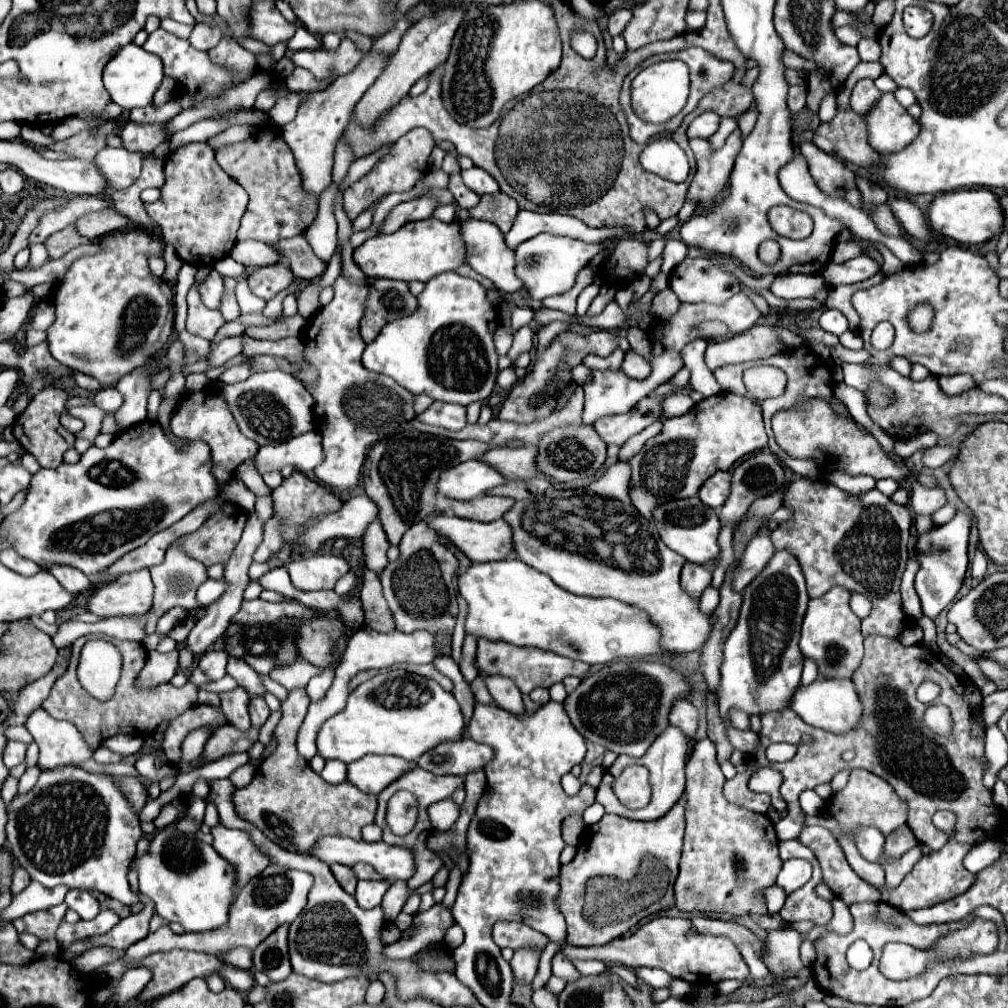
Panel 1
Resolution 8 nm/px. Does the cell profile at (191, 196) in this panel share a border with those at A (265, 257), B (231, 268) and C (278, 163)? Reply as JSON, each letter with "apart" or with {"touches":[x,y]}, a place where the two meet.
{"A":{"touches":[233,247]},"B":{"touches":[219,260]},"C":{"touches":[240,185]}}

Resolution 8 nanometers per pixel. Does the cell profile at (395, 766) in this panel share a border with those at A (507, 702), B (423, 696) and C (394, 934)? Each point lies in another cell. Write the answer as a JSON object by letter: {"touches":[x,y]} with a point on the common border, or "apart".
{"A":"apart","B":{"touches":[383,754]},"C":"apart"}

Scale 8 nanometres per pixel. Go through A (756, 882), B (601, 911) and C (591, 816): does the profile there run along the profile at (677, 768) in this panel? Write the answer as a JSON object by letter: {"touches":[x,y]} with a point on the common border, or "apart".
{"A":{"touches":[685,768]},"B":{"touches":[643,820]},"C":{"touches":[601,805]}}

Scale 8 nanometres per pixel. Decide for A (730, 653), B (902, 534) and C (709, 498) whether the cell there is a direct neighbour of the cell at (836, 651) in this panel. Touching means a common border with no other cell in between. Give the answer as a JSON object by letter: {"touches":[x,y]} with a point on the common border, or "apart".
{"A":{"touches":[800,630]},"B":{"touches":[832,587]},"C":"apart"}

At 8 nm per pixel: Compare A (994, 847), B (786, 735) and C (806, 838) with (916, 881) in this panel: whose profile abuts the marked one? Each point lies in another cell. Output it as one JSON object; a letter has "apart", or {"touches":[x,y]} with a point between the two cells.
{"A":{"touches":[963,863]},"B":{"touches":[953,840]},"C":{"touches":[879,893]}}

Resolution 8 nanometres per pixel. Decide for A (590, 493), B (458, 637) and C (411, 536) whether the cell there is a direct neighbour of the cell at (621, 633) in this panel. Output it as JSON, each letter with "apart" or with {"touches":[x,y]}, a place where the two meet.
{"A":{"touches":[595,596]},"B":{"touches":[466,611]},"C":{"touches":[456,582]}}

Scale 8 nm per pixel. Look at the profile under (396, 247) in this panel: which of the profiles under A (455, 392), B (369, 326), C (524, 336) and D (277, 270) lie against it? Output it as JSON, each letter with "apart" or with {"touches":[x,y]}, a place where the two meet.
{"A":{"touches":[439,273]},"B":{"touches":[389,279]},"C":"apart","D":"apart"}

